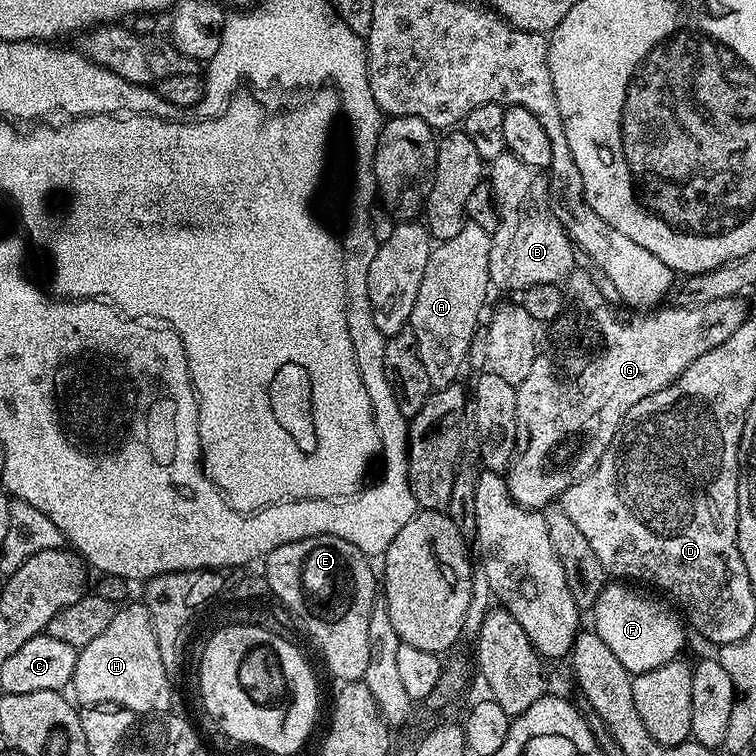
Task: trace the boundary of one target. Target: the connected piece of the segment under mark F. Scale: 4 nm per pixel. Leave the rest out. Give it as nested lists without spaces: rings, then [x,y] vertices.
[[[624,582],[605,583],[590,616],[596,619],[594,630],[610,646],[610,650],[633,674],[654,670],[666,662],[677,659],[684,648],[685,621],[671,603],[663,604],[652,596],[643,596],[639,587]]]

